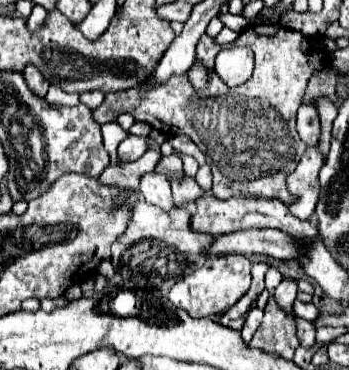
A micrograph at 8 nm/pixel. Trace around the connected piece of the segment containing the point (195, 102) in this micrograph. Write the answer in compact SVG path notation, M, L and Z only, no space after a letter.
M264 23L264 25L250 25L240 33L240 37L230 45L242 45L254 51L256 65L252 77L238 87L226 87L226 83L214 73L214 59L224 49L222 45L216 45L214 39L208 35L202 35L196 47L196 59L200 59L210 69L210 83L204 91L196 91L186 75L168 79L162 87L152 89L146 97L140 95L140 87L134 87L130 91L118 91L106 95L106 103L94 111L94 119L104 125L108 121L114 121L120 113L132 113L136 121L146 121L154 129L158 129L164 135L188 135L206 155L206 163L212 169L212 193L216 199L230 199L230 197L256 197L256 199L282 199L284 203L292 203L296 197L288 191L286 179L300 163L300 157L304 155L306 143L300 139L296 131L296 111L302 105L308 81L314 73L330 67L332 55L320 47L320 43L314 37L308 37L300 31L286 29L278 23Z

